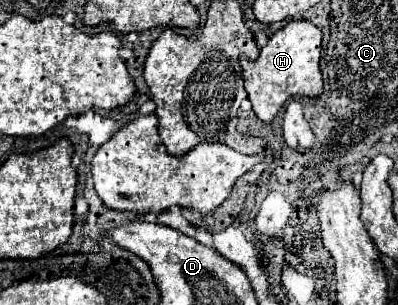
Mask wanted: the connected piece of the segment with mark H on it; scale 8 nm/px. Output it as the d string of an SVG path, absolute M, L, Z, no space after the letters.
M290 21L284 29L276 31L266 47L260 51L256 61L242 57L242 77L246 83L248 99L256 117L264 123L272 123L282 105L292 97L316 99L322 95L322 73L320 73L320 51L322 33L310 21Z

